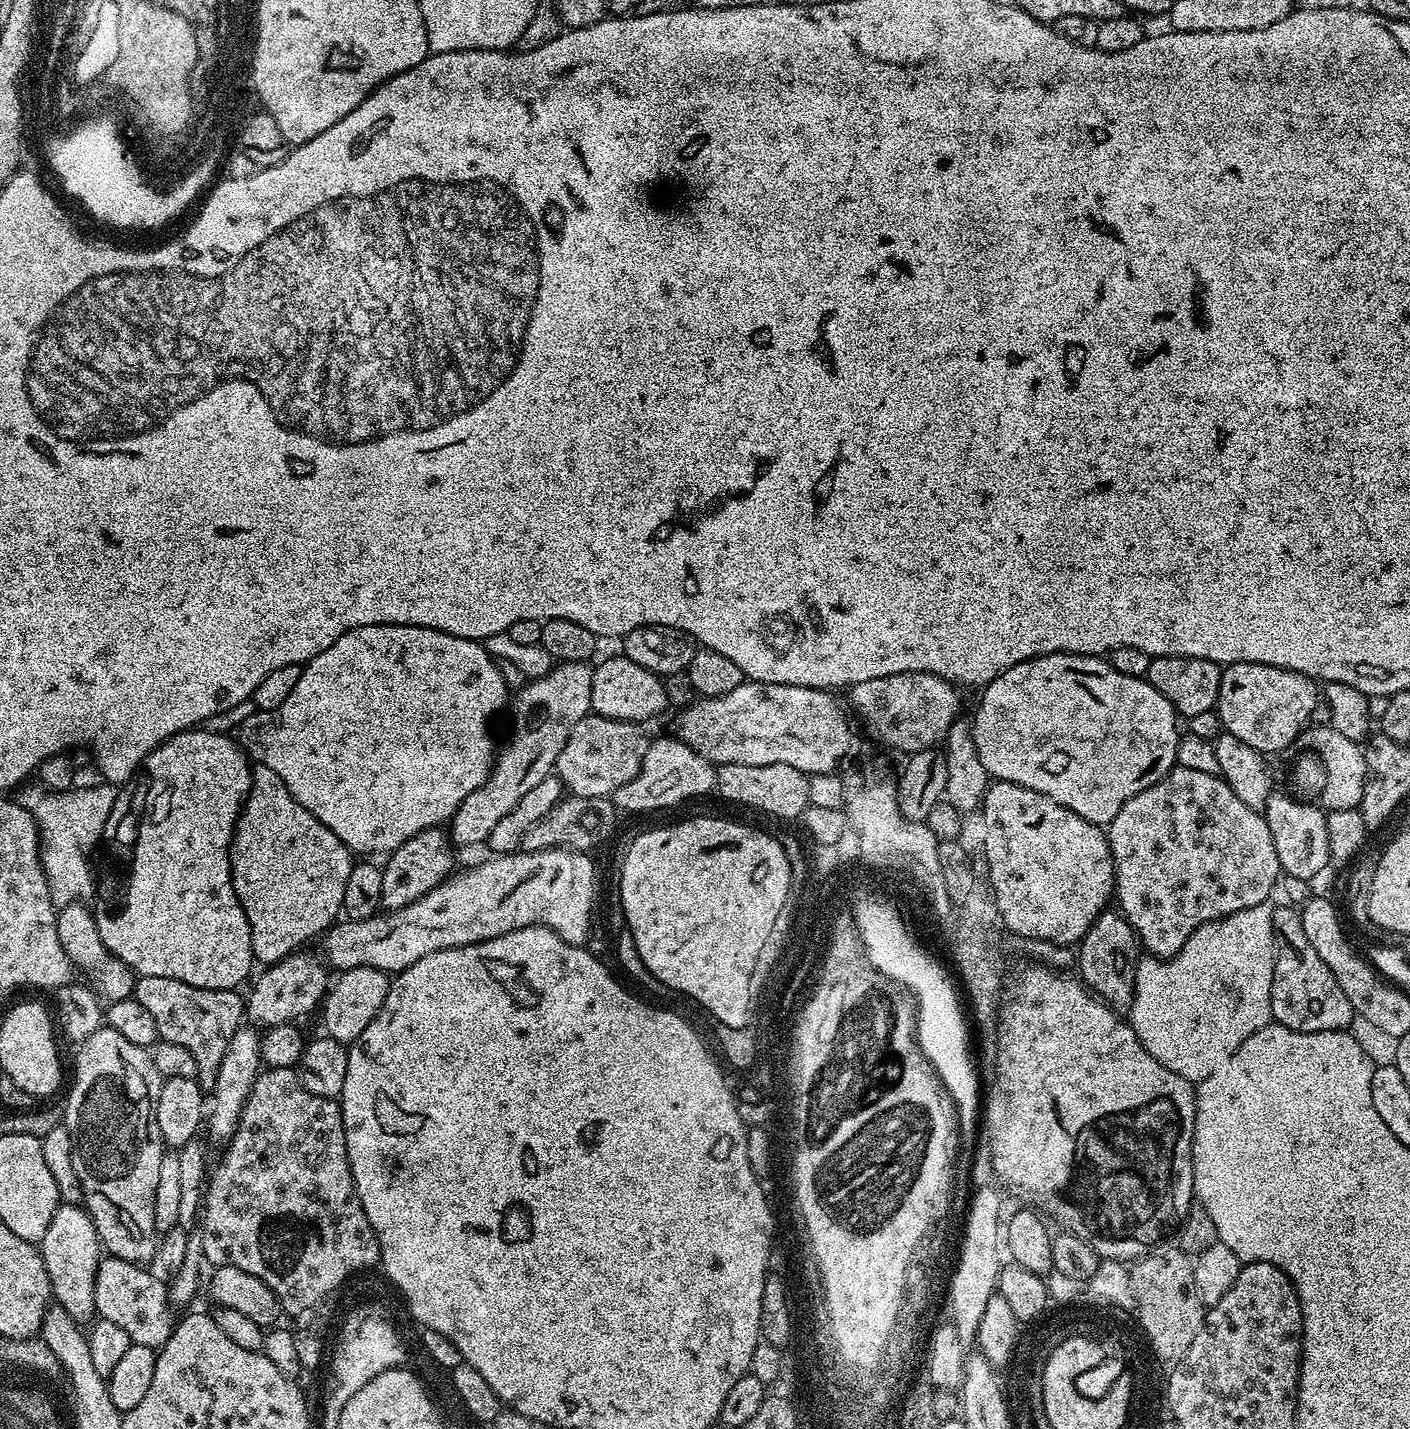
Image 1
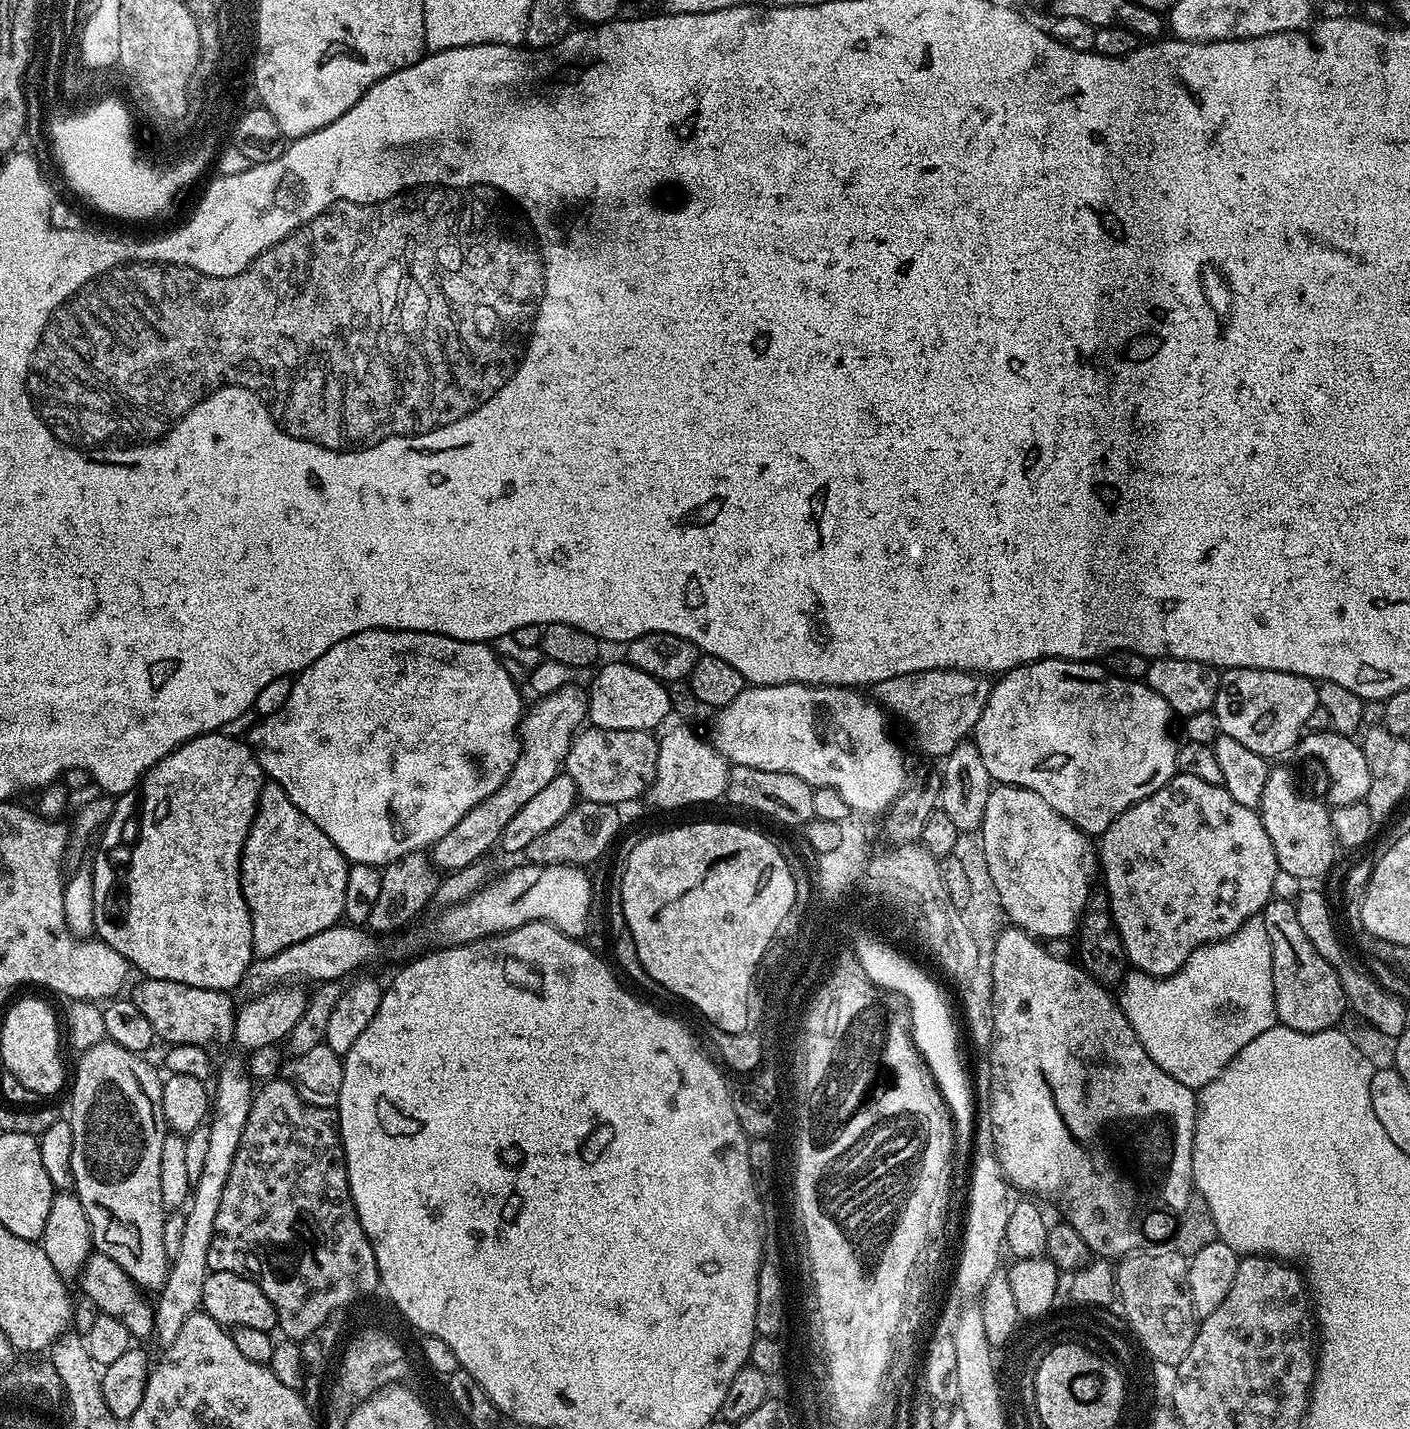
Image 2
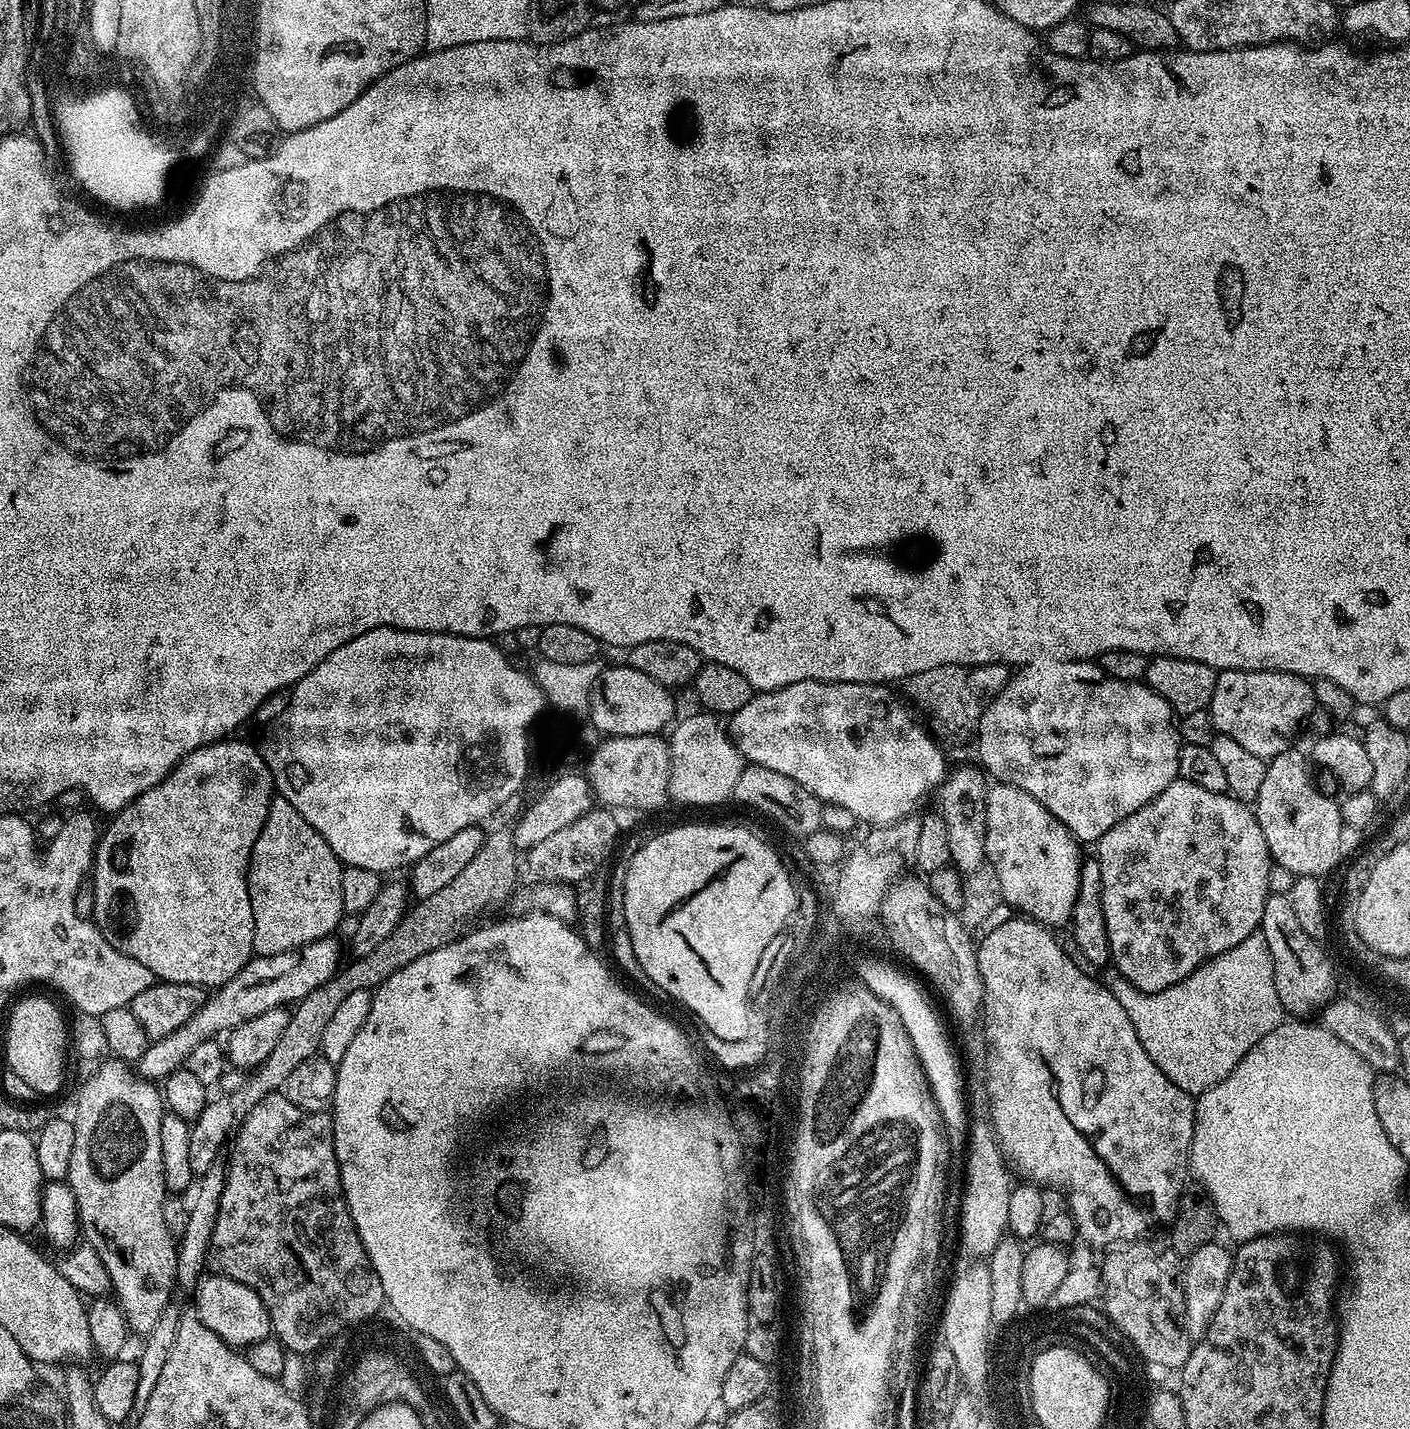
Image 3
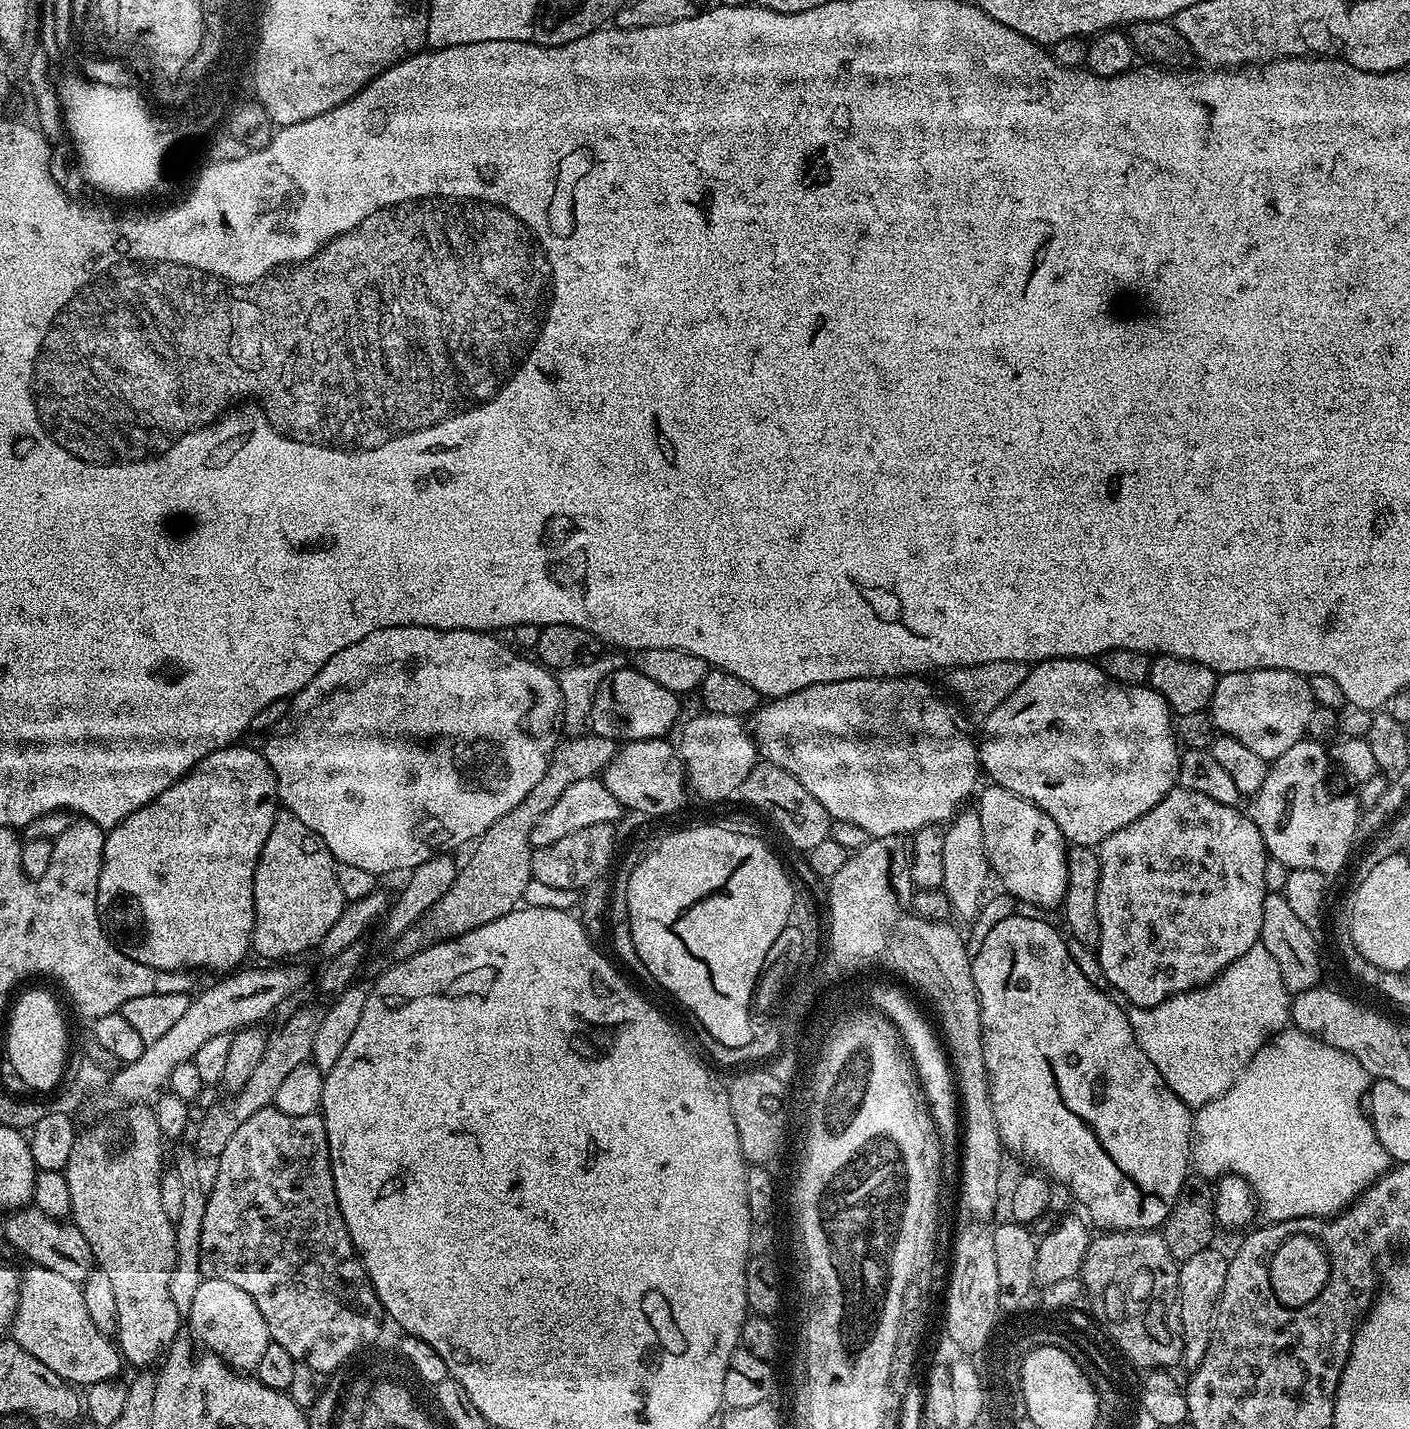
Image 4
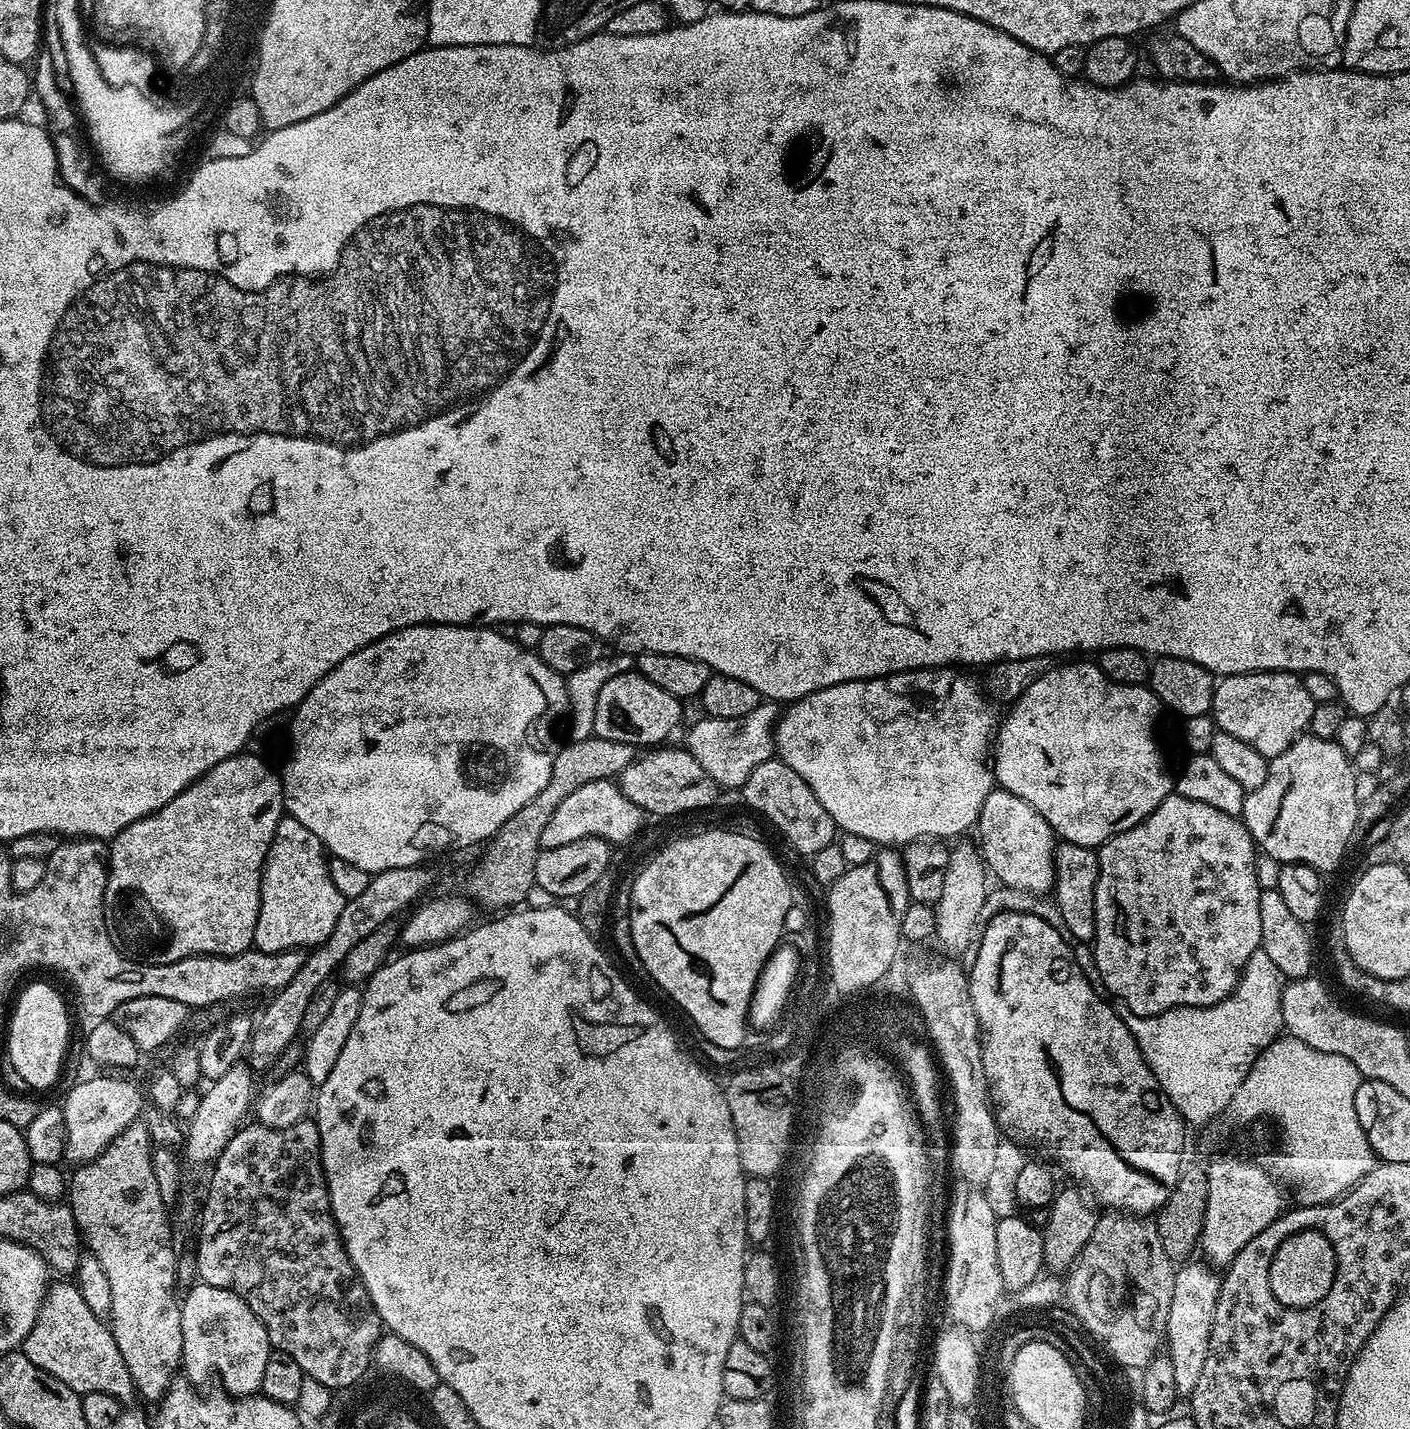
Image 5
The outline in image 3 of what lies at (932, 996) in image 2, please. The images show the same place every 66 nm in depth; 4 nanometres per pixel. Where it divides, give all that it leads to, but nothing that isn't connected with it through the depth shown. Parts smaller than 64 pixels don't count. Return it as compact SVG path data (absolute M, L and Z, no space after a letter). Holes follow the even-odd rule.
M876 958L866 964L863 971L866 986L876 997L882 998L887 1005L895 1010L901 1018L903 1026L906 1027L906 1032L914 1044L915 1052L922 1062L928 1085L931 1087L931 1094L935 1098L935 1104L939 1108L941 1128L944 1129L950 1167L947 1180L952 1184L963 1184L961 1170L966 1160L969 1132L960 1132L960 1144L947 1144L952 1141L952 1128L970 1128L970 1115L968 1116L966 1112L966 1110L968 1111L968 1104L959 1057L956 1058L945 1028L919 986L896 967L879 960ZM958 1169L960 1169L960 1172Z

